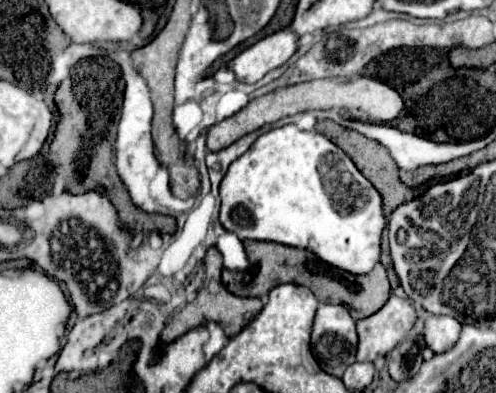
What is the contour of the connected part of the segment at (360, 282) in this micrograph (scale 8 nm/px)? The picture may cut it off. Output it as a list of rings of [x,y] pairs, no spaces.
[[[249,241],[249,243],[245,243],[245,253],[247,253],[247,259],[249,259],[247,271],[223,269],[223,285],[233,295],[239,295],[239,297],[263,297],[275,285],[299,283],[299,285],[309,287],[321,303],[341,303],[341,305],[345,305],[353,319],[363,319],[367,315],[373,315],[389,299],[387,271],[381,263],[377,263],[371,273],[353,275],[353,273],[335,269],[335,267],[323,263],[311,251],[287,247],[287,245],[281,245],[281,243]]]

